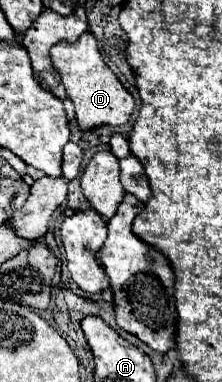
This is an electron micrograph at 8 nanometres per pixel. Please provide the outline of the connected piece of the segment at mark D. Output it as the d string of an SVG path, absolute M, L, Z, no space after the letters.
M84 31L80 39L72 45L60 41L60 45L52 47L50 57L52 57L52 65L62 75L62 83L66 87L68 97L74 101L76 119L82 129L92 129L100 125L124 125L130 119L136 105L134 97L126 91L120 79L104 63L94 33Z

